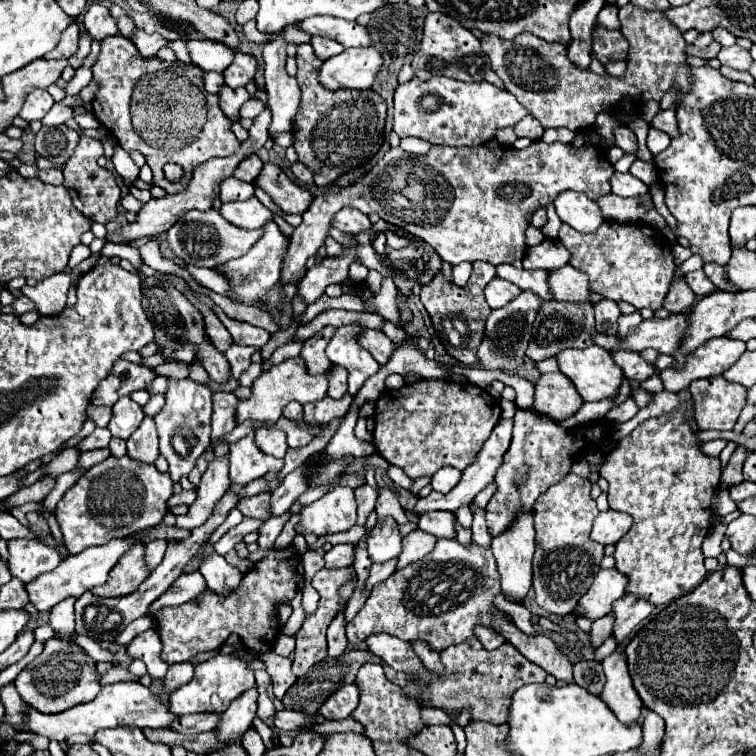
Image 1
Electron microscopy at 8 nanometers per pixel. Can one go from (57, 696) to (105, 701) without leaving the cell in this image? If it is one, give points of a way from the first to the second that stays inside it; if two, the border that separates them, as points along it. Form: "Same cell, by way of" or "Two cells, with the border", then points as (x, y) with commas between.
Two cells, with the border (13, 683), (22, 700), (28, 706), (34, 707), (44, 714), (57, 714), (69, 710), (71, 707), (91, 702), (103, 687)

